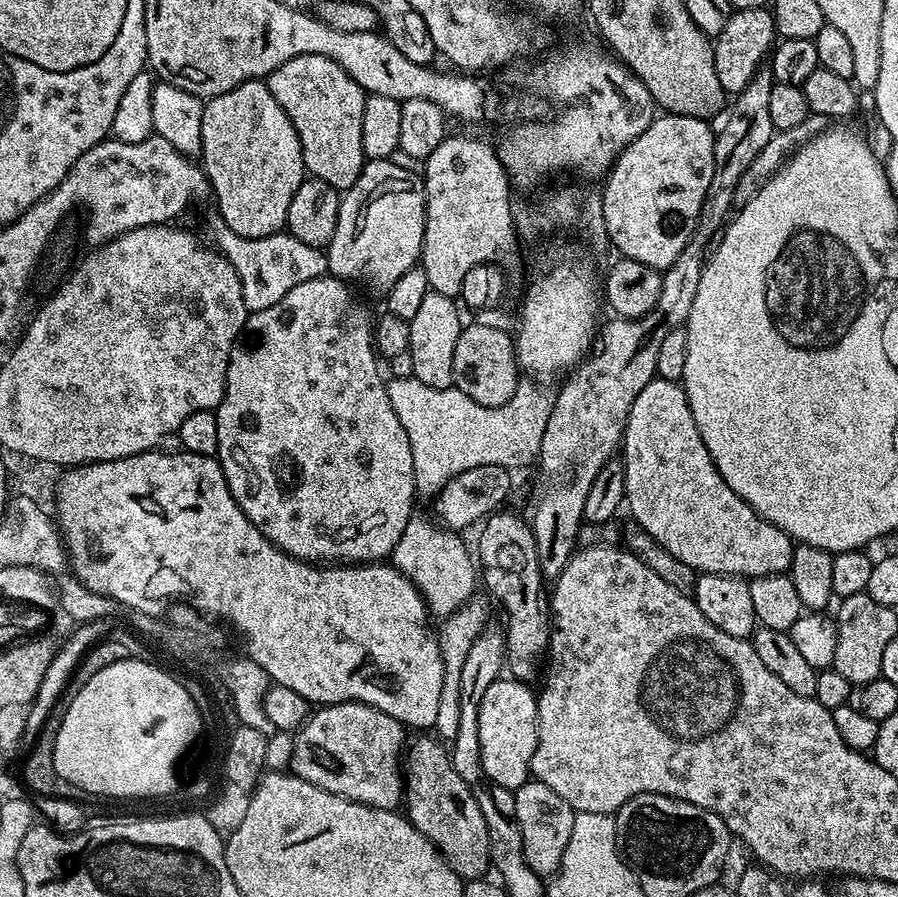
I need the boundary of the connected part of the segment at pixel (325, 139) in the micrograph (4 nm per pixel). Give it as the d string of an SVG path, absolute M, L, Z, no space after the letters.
M318 54L290 58L290 62L278 66L278 70L266 77L266 83L270 94L274 94L274 102L278 102L282 110L286 110L286 118L290 118L302 142L305 173L322 182L330 182L330 186L341 190L354 186L366 163L362 150L362 110L366 95L364 89L358 86L358 82L354 82L354 78L338 62Z

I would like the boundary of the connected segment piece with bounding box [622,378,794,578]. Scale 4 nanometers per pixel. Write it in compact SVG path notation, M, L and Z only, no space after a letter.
M657 378L642 386L642 394L638 394L634 406L630 406L622 441L622 463L622 496L626 508L628 504L632 511L632 520L697 574L709 572L751 578L787 573L791 569L794 541L778 530L778 526L763 520L748 503L738 498L738 494L734 494L734 490L730 490L730 486L726 486L726 478L718 474L718 466L714 466L714 458L710 458L702 434L698 434L698 426L694 426L690 402L677 381Z

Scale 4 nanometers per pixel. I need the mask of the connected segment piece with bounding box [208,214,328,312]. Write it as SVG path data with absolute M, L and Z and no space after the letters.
M212 214L208 220L208 232L212 235L211 243L234 266L238 278L242 282L242 298L249 312L266 310L274 306L274 302L282 302L294 286L302 286L302 282L310 282L310 278L318 278L328 272L328 257L314 246L306 246L306 242L298 242L292 233L281 230L266 238L242 238L236 236L230 226L219 214Z

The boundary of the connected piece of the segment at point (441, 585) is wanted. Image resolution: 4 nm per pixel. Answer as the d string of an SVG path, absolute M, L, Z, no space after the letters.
M413 518L402 530L398 546L394 546L390 563L420 592L431 613L447 618L459 610L463 604L477 595L478 564L474 552L464 545L463 535L441 526L439 523Z

